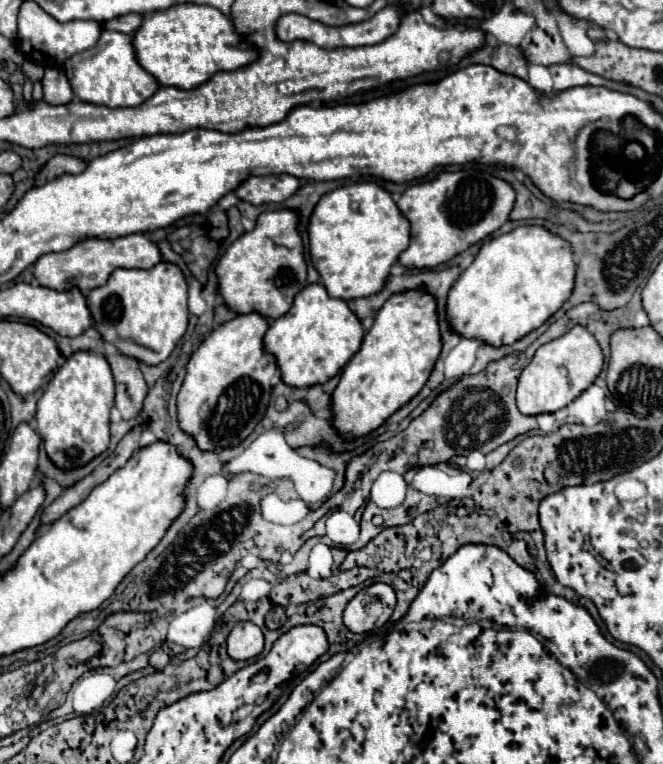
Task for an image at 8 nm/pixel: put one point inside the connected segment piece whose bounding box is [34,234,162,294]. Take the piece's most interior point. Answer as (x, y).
(87, 265)

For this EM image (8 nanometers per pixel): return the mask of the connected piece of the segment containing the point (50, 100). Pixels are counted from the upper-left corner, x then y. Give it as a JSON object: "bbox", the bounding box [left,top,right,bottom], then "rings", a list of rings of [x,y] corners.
{"bbox":[42,66,72,104],"rings":[[[56,66],[46,68],[46,74],[42,78],[42,90],[44,90],[42,100],[46,104],[68,104],[72,100],[70,82],[64,76],[64,72],[58,70]]]}

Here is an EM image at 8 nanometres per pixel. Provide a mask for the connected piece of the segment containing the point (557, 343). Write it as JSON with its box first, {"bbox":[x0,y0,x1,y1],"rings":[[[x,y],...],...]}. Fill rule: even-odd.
{"bbox":[518,326,604,414],"rings":[[[574,326],[564,336],[540,346],[532,358],[532,362],[524,368],[520,382],[518,382],[518,410],[522,414],[544,414],[556,412],[568,406],[574,398],[578,398],[602,372],[604,368],[604,354],[598,346],[596,338],[584,328]]]}

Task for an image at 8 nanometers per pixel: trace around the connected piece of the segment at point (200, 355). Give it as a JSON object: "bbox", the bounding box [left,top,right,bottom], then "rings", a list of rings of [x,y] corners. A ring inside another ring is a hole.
{"bbox":[176,314,276,452],"rings":[[[240,314],[232,318],[230,322],[222,324],[218,330],[214,330],[190,356],[190,362],[186,366],[186,376],[182,382],[182,388],[178,392],[176,400],[176,412],[178,412],[178,424],[180,430],[186,432],[196,440],[196,446],[204,452],[210,452],[214,448],[232,448],[238,446],[242,440],[246,440],[256,424],[266,414],[266,406],[270,402],[270,388],[272,378],[276,374],[276,360],[270,354],[264,354],[264,334],[268,330],[268,322],[260,314]]]}

